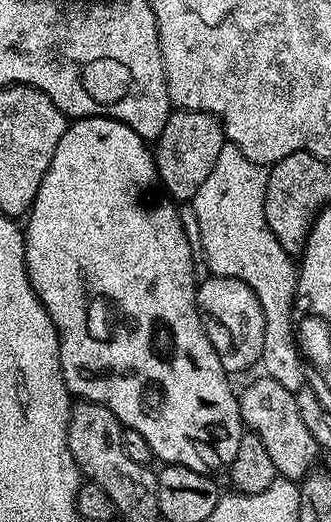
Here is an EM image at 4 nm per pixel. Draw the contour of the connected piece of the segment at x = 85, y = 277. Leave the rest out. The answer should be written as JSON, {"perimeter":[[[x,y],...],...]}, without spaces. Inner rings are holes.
{"perimeter":[[[105,115],[74,119],[67,126],[64,137],[60,137],[56,153],[52,153],[48,173],[44,173],[44,181],[40,181],[40,189],[36,193],[34,204],[30,206],[28,218],[25,220],[27,223],[24,223],[26,272],[34,292],[38,294],[38,300],[44,305],[48,317],[58,330],[62,376],[71,396],[106,407],[120,420],[123,428],[140,433],[140,437],[148,441],[148,449],[152,449],[155,460],[163,464],[175,463],[181,467],[196,469],[205,475],[215,473],[214,471],[225,472],[236,457],[240,437],[244,434],[238,395],[236,387],[234,391],[233,385],[230,384],[231,376],[224,369],[224,365],[220,365],[220,357],[216,357],[216,349],[212,349],[212,341],[208,341],[202,318],[198,316],[199,280],[194,279],[196,260],[181,223],[179,208],[165,198],[162,200],[154,196],[157,183],[158,170],[154,164],[154,152],[148,146],[147,140],[141,139],[128,125],[108,119]]]}

